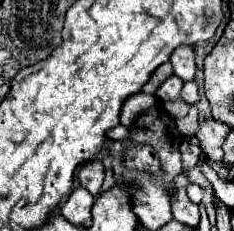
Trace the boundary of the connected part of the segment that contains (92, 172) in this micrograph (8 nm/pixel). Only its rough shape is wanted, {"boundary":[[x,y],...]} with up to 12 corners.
{"boundary":[[91,160],[79,170],[79,182],[97,196],[105,178],[101,160]]}

